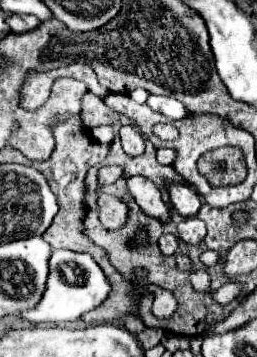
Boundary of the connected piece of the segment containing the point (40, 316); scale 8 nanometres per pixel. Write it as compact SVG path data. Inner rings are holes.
M60 249L60 251L54 251L50 257L50 277L48 277L46 293L42 295L42 301L38 303L36 309L24 311L22 319L30 323L78 321L84 313L102 305L110 291L112 291L112 285L108 283L104 271L88 253Z

